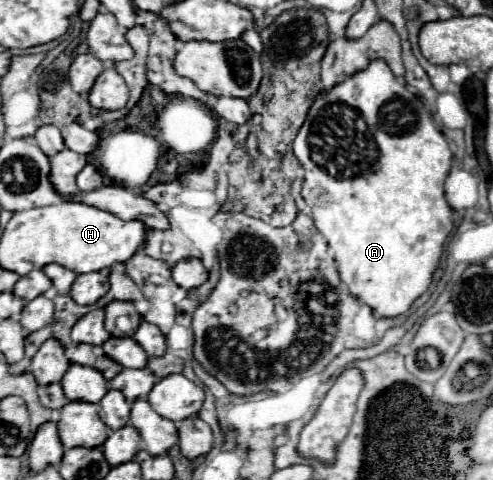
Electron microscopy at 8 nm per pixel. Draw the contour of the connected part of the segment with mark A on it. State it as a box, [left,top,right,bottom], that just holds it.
[293,59,453,317]

